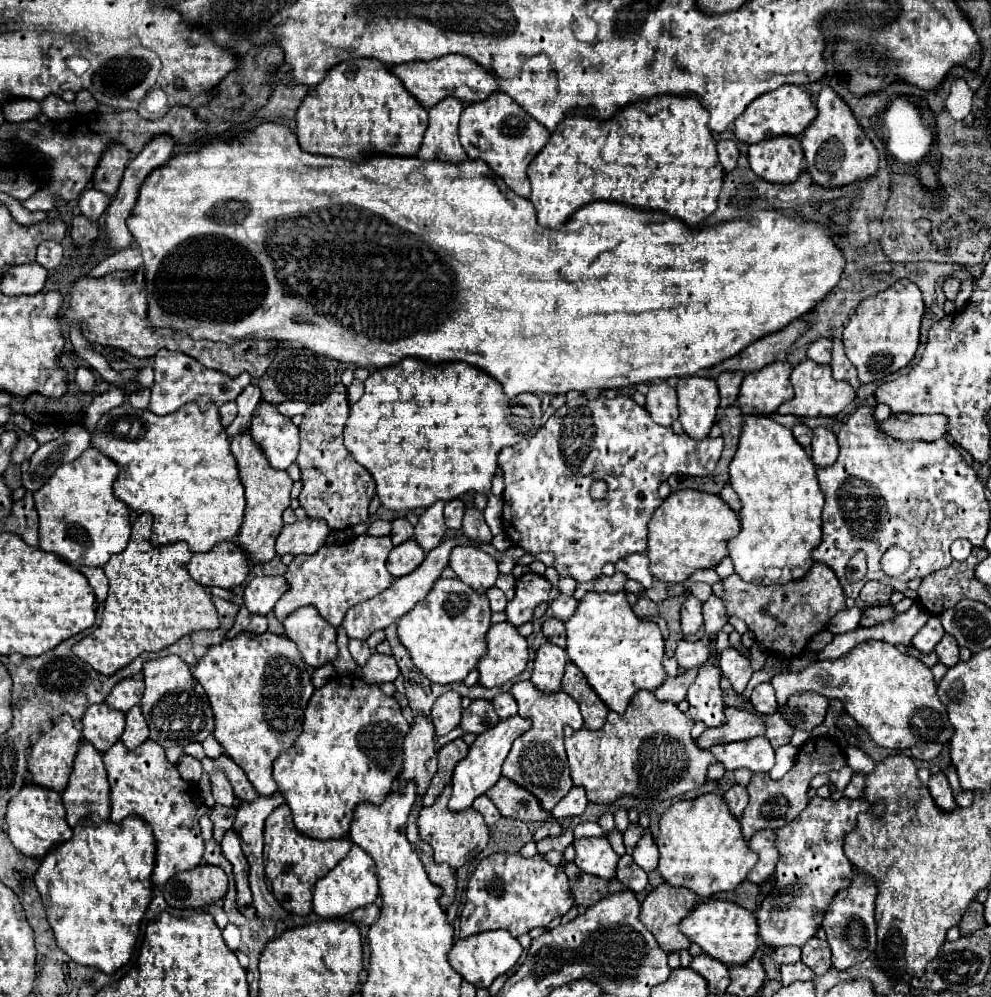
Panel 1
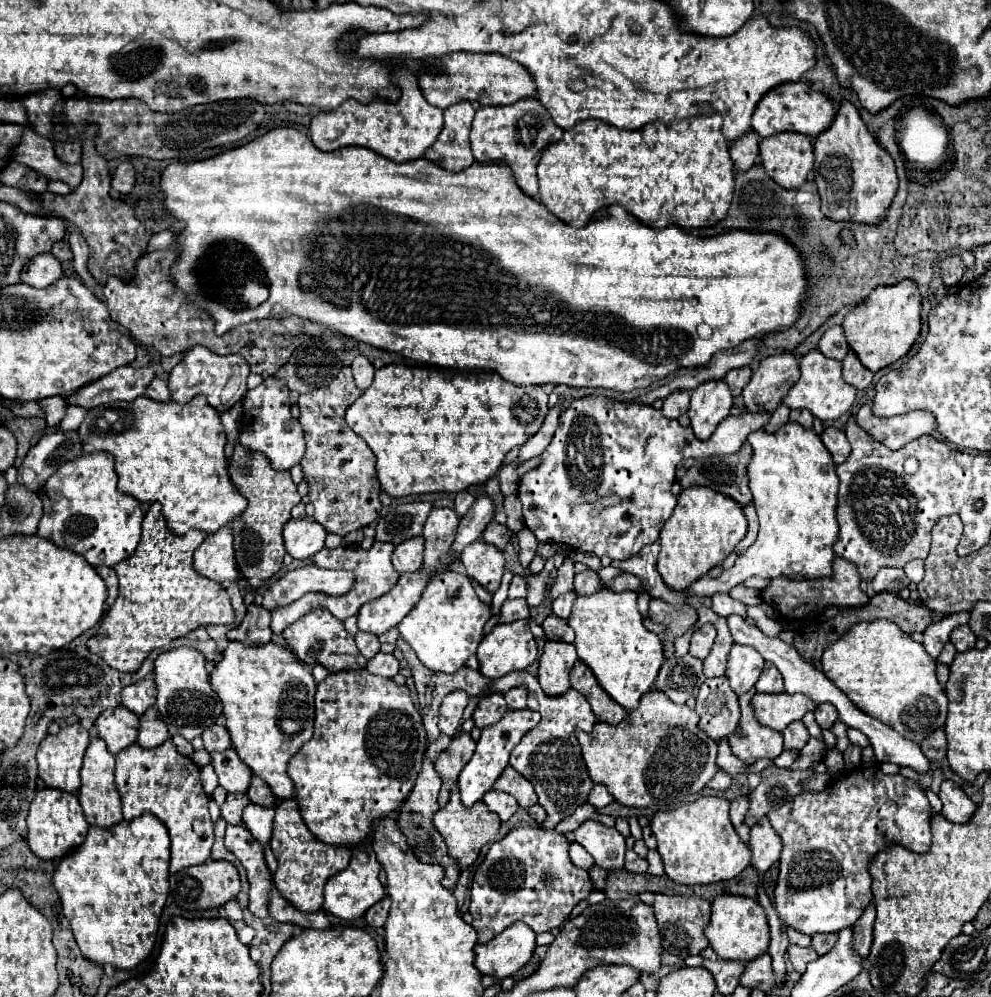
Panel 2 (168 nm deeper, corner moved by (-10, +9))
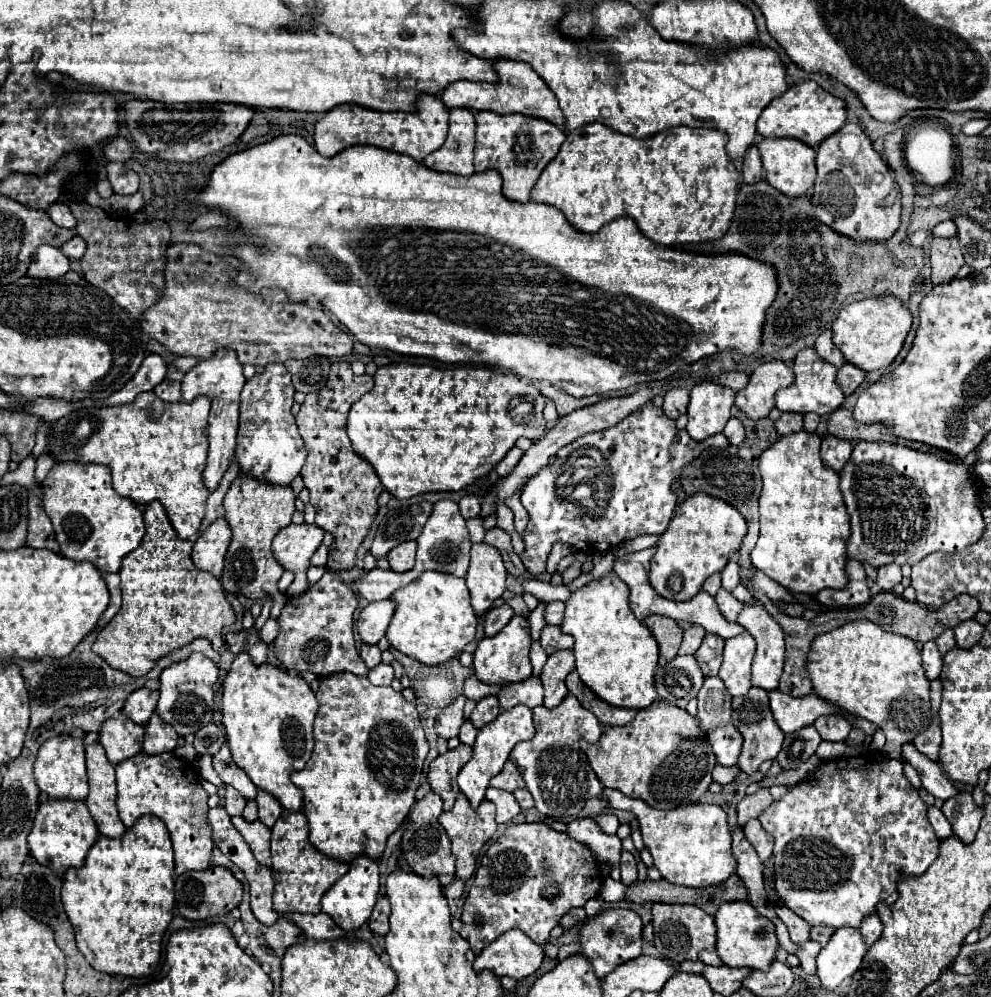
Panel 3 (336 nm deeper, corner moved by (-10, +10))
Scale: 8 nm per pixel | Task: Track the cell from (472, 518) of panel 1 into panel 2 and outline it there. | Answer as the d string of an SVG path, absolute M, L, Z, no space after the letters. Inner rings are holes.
M491 522L487 528L485 528L485 532L483 532L483 540L487 542L487 544L493 544L495 548L499 548L499 550L505 550L505 546L509 544L509 534L507 534L509 530L507 530L507 526L501 526L501 524L497 524L497 522Z

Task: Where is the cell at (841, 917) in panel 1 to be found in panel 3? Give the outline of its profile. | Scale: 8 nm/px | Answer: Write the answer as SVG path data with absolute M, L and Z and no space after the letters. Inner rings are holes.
M871 913L869 917L863 919L863 923L859 927L859 933L861 933L861 937L863 937L863 941L865 941L867 947L877 941L877 937L881 935L881 921L879 921L877 913Z

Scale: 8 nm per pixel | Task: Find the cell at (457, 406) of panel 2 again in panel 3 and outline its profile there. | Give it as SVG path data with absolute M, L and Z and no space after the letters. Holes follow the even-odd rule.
M393 363L393 365L379 367L377 373L375 373L375 387L371 389L371 393L363 395L359 401L355 401L351 405L349 419L347 419L347 435L349 435L355 451L375 467L375 473L379 475L383 487L397 499L409 499L413 495L429 493L429 491L459 491L459 489L471 485L473 479L479 479L479 477L487 475L489 471L493 471L495 465L507 455L507 451L514 447L520 437L528 438L534 442L541 439L544 436L546 423L537 423L536 415L542 414L530 412L531 415L534 415L533 419L532 416L529 417L530 413L526 414L528 417L519 417L519 415L513 417L511 411L515 411L515 409L543 409L543 405L545 405L545 397L539 393L539 389L535 389L529 381L523 381L523 379L515 377L513 373L503 373L503 371L487 369L487 367L469 367L469 365L459 365L459 367L451 367L451 369L437 369L433 365Z

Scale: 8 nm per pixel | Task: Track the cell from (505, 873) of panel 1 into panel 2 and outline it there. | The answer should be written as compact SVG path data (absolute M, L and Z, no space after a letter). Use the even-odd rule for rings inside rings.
M513 828L505 838L491 844L485 860L477 868L471 884L471 904L469 912L473 916L473 928L477 932L479 944L487 944L491 938L501 934L507 926L515 924L517 920L525 922L535 934L549 932L551 928L559 928L571 910L581 902L587 900L587 896L593 890L593 882L589 878L589 872L583 868L577 868L569 860L569 842L563 834L557 830L543 830L543 828ZM549 870L553 880L551 884L543 882L543 872Z

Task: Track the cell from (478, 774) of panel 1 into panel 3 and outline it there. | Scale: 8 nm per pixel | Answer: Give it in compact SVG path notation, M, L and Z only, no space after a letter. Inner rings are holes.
M517 705L517 707L507 709L507 711L501 711L495 721L491 721L483 729L479 729L477 741L473 745L473 757L463 765L463 769L457 775L459 789L465 793L465 797L469 799L473 809L479 807L479 803L485 799L485 791L489 787L489 779L503 769L505 761L509 759L509 753L511 753L513 745L523 741L523 739L531 739L533 735L535 735L533 713L531 713L529 707L523 707L523 705Z

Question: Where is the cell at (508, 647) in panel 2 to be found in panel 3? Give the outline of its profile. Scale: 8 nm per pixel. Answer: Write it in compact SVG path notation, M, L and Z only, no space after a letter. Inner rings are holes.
M515 615L509 625L505 625L497 635L485 637L479 641L473 657L473 669L475 675L485 681L485 683L515 683L523 681L531 675L531 659L529 659L529 649L531 649L531 627L527 617Z

